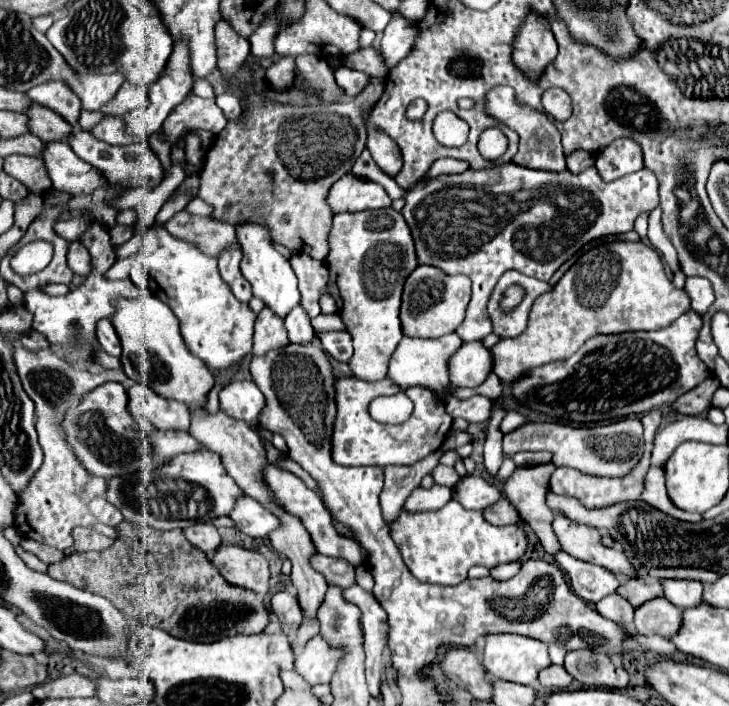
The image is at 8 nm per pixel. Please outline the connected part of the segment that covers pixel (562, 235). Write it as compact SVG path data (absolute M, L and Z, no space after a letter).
M513 162L485 170L465 170L461 174L441 174L419 182L405 194L405 208L401 210L405 222L411 228L415 240L415 252L419 264L429 264L445 274L465 274L471 278L471 302L465 312L465 320L455 330L463 342L475 342L491 334L491 320L487 316L487 300L493 286L505 270L519 270L521 274L537 280L549 280L551 274L571 258L583 244L607 236L633 230L633 222L641 212L651 212L659 206L657 178L651 170L641 168L631 176L615 182L603 182L595 166L581 174L543 172L517 166Z

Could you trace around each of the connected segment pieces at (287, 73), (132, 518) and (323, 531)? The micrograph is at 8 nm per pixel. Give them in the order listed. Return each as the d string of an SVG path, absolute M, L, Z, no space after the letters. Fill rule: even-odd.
M281 56L277 62L273 62L265 76L267 76L267 84L277 90L277 92L285 92L293 86L295 82L295 58L293 56Z
M205 446L195 452L177 454L151 472L133 472L131 480L129 474L109 478L105 492L107 502L113 504L127 522L137 526L147 524L157 530L187 528L187 524L211 522L217 516L227 516L239 496L243 496L243 492L227 474L221 456Z
M267 466L265 474L267 474L265 476L265 482L273 490L273 494L277 496L279 504L287 512L291 512L297 518L301 518L301 522L307 528L307 532L311 534L311 540L313 540L313 544L315 544L315 548L317 548L319 554L325 554L325 556L331 556L331 558L343 558L343 560L347 560L353 566L359 566L361 564L361 546L355 540L351 540L347 536L341 536L341 534L337 534L335 528L331 528L329 512L323 506L321 498L313 490L309 490L297 476L291 476L289 472L283 472L283 470L275 468L275 466Z

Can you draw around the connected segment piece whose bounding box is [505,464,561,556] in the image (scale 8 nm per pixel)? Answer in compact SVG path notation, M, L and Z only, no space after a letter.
M545 464L545 466L535 466L535 468L517 468L511 478L505 482L505 492L507 492L507 500L513 502L513 506L519 510L521 518L535 530L537 538L541 540L545 552L549 556L555 556L561 546L559 540L551 528L551 520L553 520L553 512L547 508L545 504L545 492L549 490L549 476L555 470L555 464Z

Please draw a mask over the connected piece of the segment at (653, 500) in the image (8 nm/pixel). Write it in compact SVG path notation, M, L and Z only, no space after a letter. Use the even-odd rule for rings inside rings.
M651 466L645 474L645 488L643 488L643 494L641 494L641 502L645 504L651 504L653 508L657 510L663 510L667 516L671 514L673 518L677 520L683 520L683 522L699 522L701 516L699 514L689 514L689 512L683 512L679 508L675 508L675 504L669 502L667 498L667 492L665 492L665 476L663 476L663 468L657 468L657 466Z

